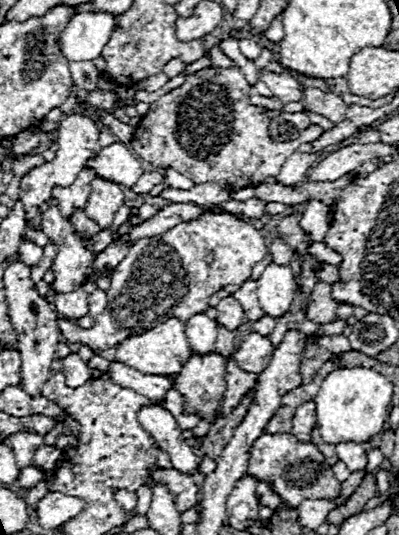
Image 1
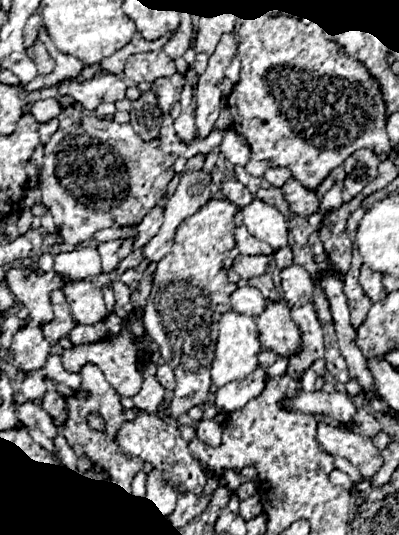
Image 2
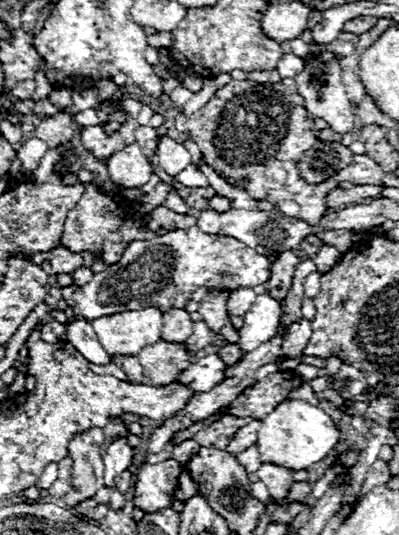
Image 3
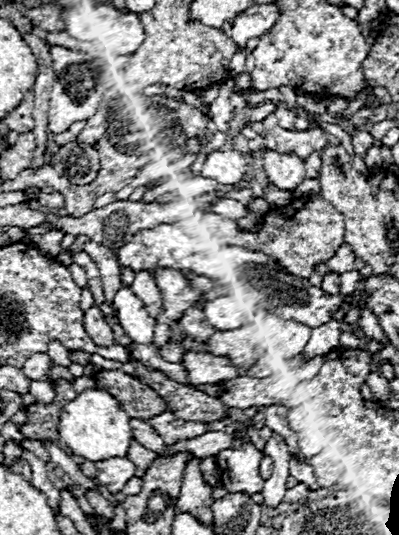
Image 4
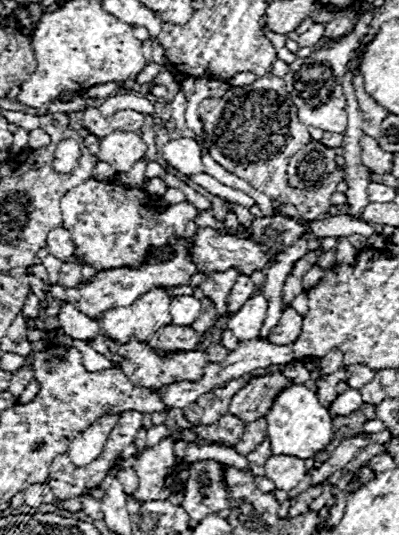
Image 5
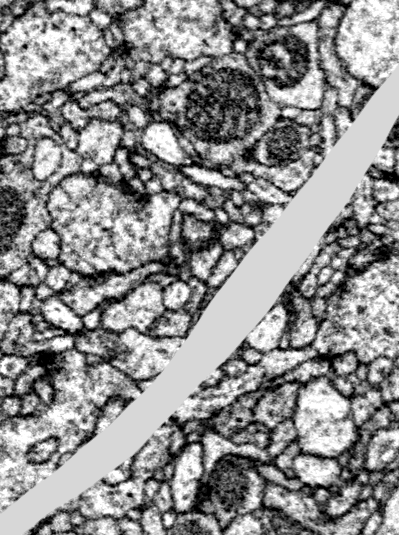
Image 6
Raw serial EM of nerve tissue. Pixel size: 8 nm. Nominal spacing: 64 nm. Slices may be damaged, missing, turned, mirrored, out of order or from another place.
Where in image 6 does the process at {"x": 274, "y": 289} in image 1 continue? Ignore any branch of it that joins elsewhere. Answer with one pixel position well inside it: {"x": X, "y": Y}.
{"x": 265, "y": 335}

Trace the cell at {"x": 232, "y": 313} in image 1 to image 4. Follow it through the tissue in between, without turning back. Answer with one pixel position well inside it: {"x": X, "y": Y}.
{"x": 178, "y": 294}

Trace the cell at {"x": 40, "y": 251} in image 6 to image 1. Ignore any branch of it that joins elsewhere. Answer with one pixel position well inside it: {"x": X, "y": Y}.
{"x": 74, "y": 305}

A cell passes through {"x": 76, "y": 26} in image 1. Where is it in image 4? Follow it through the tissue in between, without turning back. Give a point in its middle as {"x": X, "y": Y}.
{"x": 254, "y": 21}

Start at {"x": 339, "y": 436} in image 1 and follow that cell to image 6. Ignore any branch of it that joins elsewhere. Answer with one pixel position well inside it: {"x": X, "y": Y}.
{"x": 324, "y": 424}

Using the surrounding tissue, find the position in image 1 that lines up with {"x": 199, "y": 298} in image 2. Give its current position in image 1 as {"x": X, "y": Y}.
{"x": 173, "y": 284}

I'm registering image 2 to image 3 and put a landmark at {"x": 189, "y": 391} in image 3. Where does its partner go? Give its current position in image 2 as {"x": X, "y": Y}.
{"x": 305, "y": 313}

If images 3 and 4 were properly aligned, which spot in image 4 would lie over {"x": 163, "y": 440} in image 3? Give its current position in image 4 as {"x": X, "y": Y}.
{"x": 234, "y": 431}

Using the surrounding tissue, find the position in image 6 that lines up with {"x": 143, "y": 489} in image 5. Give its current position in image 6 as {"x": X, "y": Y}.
{"x": 176, "y": 505}

